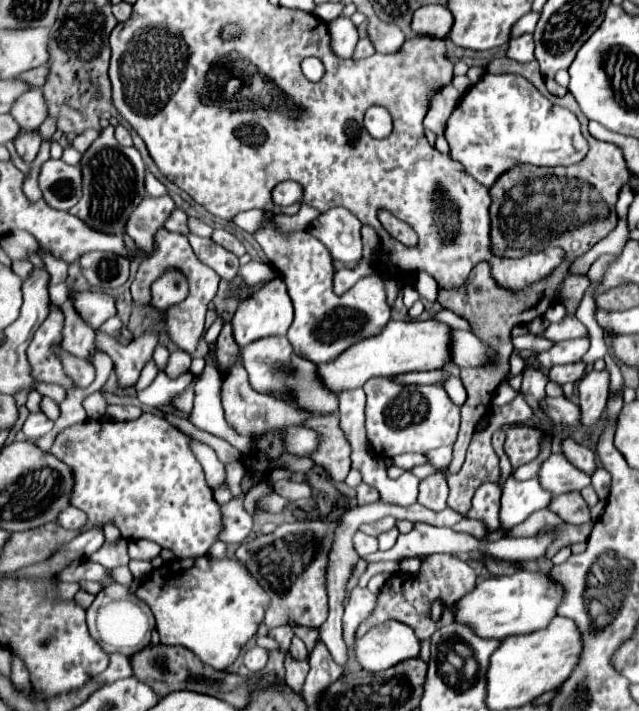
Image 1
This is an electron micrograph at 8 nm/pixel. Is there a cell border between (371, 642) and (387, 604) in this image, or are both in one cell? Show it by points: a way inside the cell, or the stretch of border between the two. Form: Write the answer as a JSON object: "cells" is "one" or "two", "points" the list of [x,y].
{"cells":"two","points":[[357,638],[363,637],[370,629],[386,621],[394,620],[405,623],[420,640]]}

